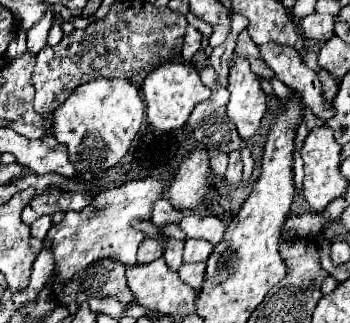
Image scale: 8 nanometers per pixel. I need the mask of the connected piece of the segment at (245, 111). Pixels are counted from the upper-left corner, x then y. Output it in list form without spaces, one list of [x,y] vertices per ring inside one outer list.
[[[234,58],[228,78],[230,100],[226,104],[226,114],[236,124],[242,140],[250,138],[266,112],[266,94],[258,84],[258,76],[250,70],[248,60]]]

